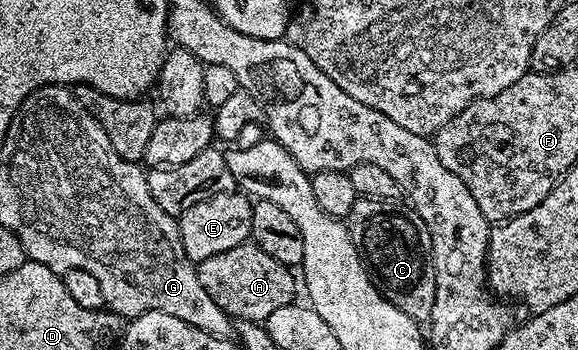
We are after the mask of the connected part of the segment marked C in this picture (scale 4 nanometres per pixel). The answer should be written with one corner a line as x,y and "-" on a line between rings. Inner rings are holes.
358,197
356,203
351,207
347,224
357,252
367,262
372,280
385,294
386,301
397,305
404,313
410,313
419,323
428,322
435,299
435,275
429,251
429,232
423,219
419,219
417,212
400,200
380,201
370,197

